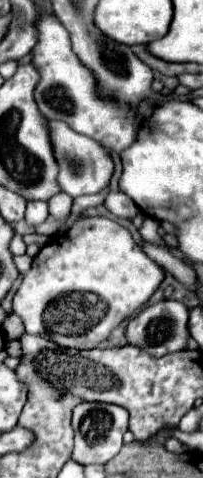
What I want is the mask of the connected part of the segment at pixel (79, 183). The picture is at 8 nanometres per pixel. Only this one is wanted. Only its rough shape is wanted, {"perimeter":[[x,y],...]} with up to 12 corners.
{"perimeter":[[47,119],[57,183],[75,199],[109,185],[103,145]]}

